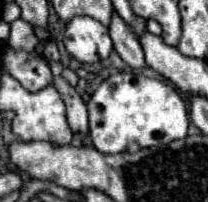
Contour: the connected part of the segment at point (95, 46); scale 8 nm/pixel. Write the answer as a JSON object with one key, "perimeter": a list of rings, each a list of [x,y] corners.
{"perimeter":[[[75,17],[67,23],[65,49],[81,63],[105,61],[113,51],[109,29],[91,17]]]}

